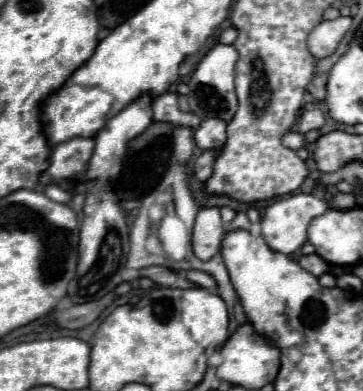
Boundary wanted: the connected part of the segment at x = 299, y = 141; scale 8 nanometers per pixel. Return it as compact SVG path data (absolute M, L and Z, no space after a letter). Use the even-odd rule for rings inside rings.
M289 132L282 138L282 144L293 150L298 150L306 145L304 135L298 132Z

